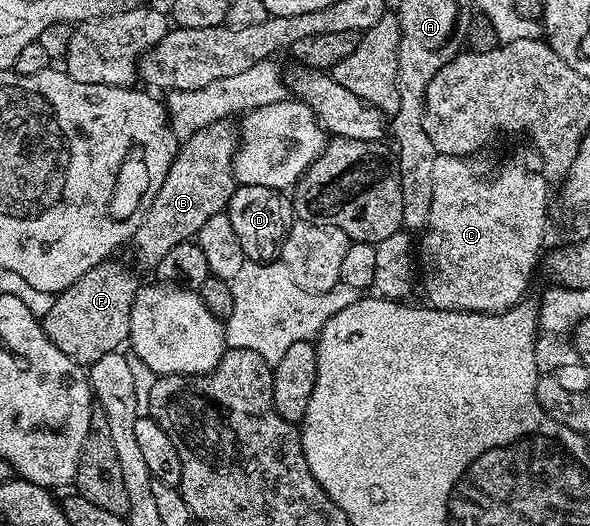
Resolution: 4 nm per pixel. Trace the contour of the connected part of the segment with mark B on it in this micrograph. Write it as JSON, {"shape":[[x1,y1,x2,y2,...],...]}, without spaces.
{"shape":[[222,121,199,129,178,146,171,169,159,193,145,208,141,223,133,233,131,247,137,250,141,263,149,269,156,268,167,253,180,243,190,242,203,229,211,217,222,214,228,208,235,189,239,186,233,178,235,154,235,127,232,122]]}

